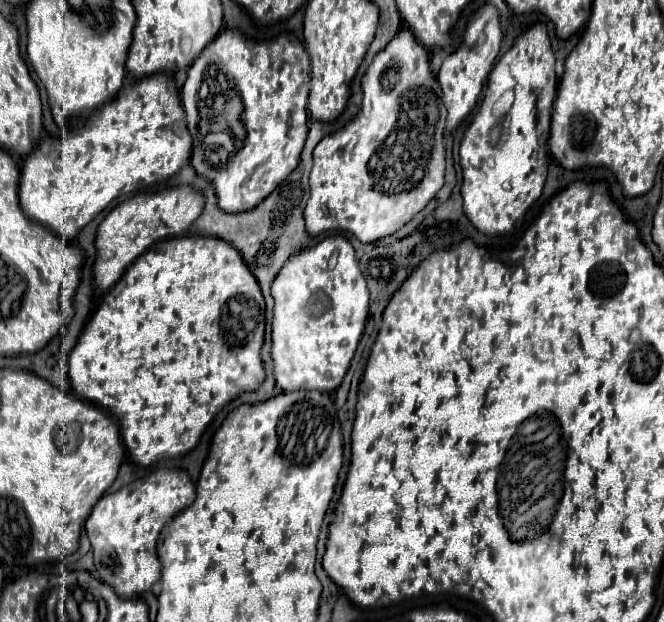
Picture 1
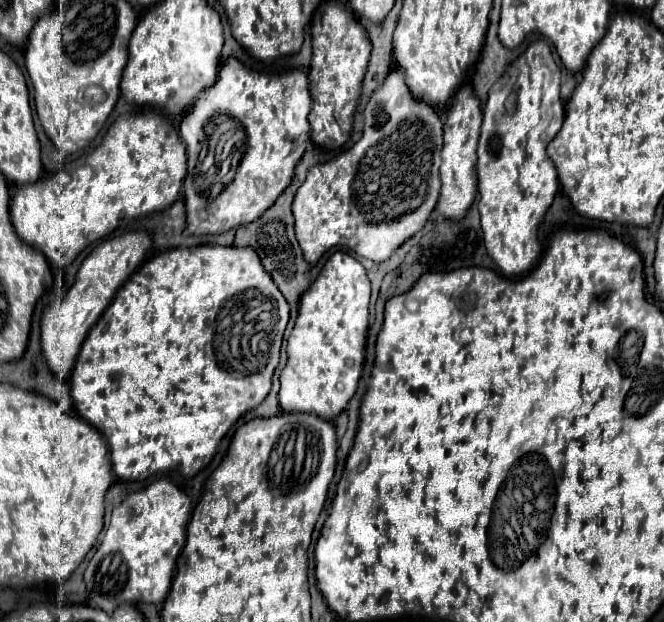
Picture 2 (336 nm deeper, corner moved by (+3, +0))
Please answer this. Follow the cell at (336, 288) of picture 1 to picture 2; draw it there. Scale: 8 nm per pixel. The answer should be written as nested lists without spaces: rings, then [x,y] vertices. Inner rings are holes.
[[[334,252],[318,278],[310,284],[310,288],[300,298],[298,318],[294,330],[288,338],[286,346],[286,366],[280,372],[280,408],[284,412],[314,412],[320,418],[336,418],[354,396],[364,362],[364,344],[368,332],[368,302],[370,302],[370,280],[366,276],[364,266],[354,260],[348,252]]]

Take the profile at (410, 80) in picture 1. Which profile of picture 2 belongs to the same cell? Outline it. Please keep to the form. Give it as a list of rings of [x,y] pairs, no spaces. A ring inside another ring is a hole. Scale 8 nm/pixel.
[[[392,68],[382,86],[378,86],[366,108],[362,138],[340,156],[312,166],[304,184],[298,188],[292,214],[296,218],[296,238],[304,260],[316,264],[320,256],[332,248],[348,248],[358,256],[374,262],[388,260],[390,254],[412,238],[428,220],[440,196],[440,150],[442,150],[442,120],[438,112],[412,96],[406,86],[404,70]]]

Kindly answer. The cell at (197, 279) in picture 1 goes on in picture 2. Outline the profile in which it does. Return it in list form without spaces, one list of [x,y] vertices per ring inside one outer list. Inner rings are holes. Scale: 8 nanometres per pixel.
[[[210,244],[194,246],[194,248],[172,248],[172,250],[158,252],[148,262],[144,262],[132,274],[132,278],[128,278],[128,282],[118,290],[114,302],[108,306],[108,310],[104,310],[100,320],[86,336],[70,378],[74,408],[86,422],[92,422],[92,426],[96,426],[106,436],[114,474],[122,480],[146,480],[154,474],[168,472],[168,470],[178,470],[182,476],[196,476],[212,460],[220,440],[226,436],[230,426],[244,412],[260,406],[268,396],[272,386],[272,374],[280,360],[280,346],[282,346],[284,328],[288,324],[288,316],[290,310],[284,296],[272,282],[270,274],[262,268],[260,258],[254,254],[252,248],[236,248],[236,246],[226,248],[226,246],[210,246]]]

